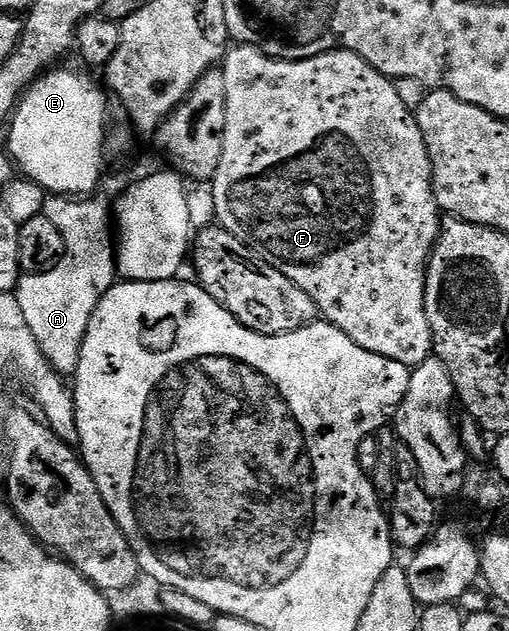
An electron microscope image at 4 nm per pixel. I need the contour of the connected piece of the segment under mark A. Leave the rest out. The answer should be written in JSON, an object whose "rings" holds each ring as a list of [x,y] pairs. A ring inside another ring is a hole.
{"rings":[[[53,194],[46,196],[42,215],[49,217],[49,221],[53,221],[53,225],[61,229],[61,237],[65,237],[67,252],[52,271],[41,277],[20,278],[17,288],[28,328],[32,330],[41,353],[51,363],[54,371],[63,377],[74,376],[91,315],[97,309],[101,297],[105,297],[105,293],[117,282],[117,235],[113,230],[113,207],[110,202],[95,198]]]}

